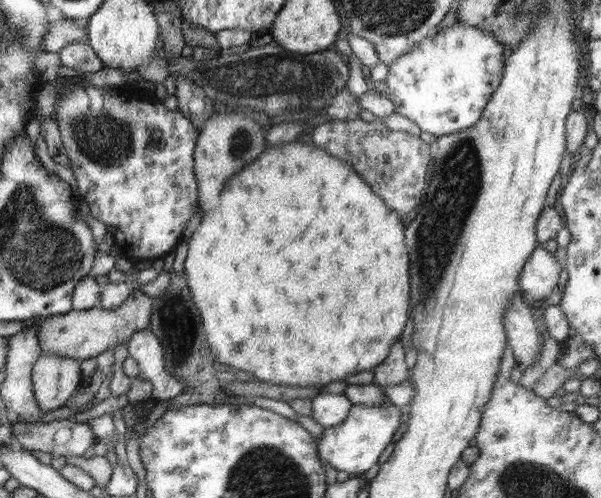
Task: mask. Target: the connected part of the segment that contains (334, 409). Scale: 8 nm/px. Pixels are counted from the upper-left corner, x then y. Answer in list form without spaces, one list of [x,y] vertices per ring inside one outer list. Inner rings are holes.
[[[322,393],[311,399],[311,417],[324,428],[342,423],[352,409],[353,403],[342,393]]]

